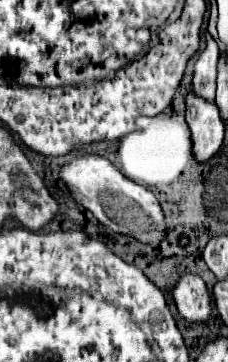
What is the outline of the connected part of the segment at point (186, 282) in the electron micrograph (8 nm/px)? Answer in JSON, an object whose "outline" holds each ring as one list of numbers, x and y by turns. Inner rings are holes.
{"outline":[[180,273,172,289,178,313,188,321,206,321,210,317,210,293,200,275]]}

